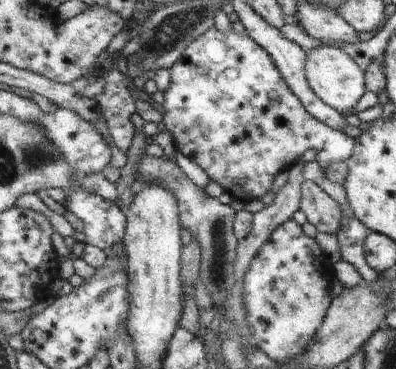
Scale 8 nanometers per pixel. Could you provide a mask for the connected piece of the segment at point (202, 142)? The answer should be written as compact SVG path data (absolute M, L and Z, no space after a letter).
M213 26L211 30L207 30L206 34L201 34L191 46L183 50L181 59L169 72L170 87L164 92L165 102L163 106L165 108L165 114L163 116L163 123L166 129L170 131L175 138L178 151L191 161L197 163L211 180L221 185L224 191L228 192L234 199L239 199L245 204L253 202L253 200L268 202L271 198L270 190L271 186L273 186L275 176L277 176L279 172L288 171L293 168L295 162L309 149L319 150L319 152L323 150L323 158L319 158L321 164L323 164L323 168L325 168L325 162L327 162L327 164L333 164L333 162L347 161L355 152L355 139L342 132L329 128L329 126L319 122L317 118L313 118L313 116L305 110L304 104L301 103L301 100L295 95L295 92L291 90L291 86L285 82L284 75L281 73L280 68L276 66L269 52L267 52L263 46L259 46L248 33L239 34L231 30L229 34L223 34L221 30L217 30L217 26Z

